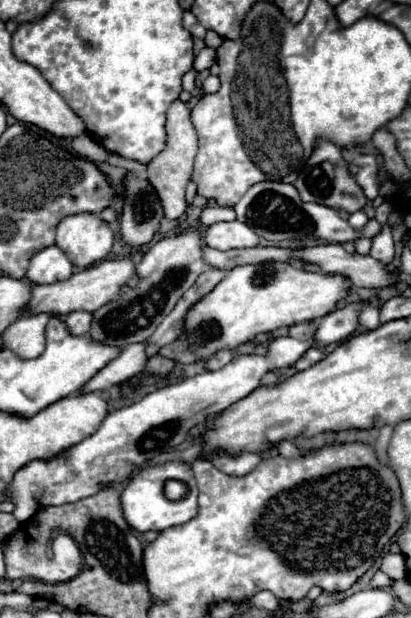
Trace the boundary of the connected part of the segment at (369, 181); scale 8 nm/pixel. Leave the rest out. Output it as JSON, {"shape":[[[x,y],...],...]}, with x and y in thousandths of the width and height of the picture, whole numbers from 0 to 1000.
{"shape":[[[835,241],[835,254],[849,264],[849,270],[854,267],[873,270],[873,277],[864,280],[864,293],[883,306],[888,319],[912,322],[917,319],[917,277],[922,277],[912,251],[859,251],[854,241]]]}

